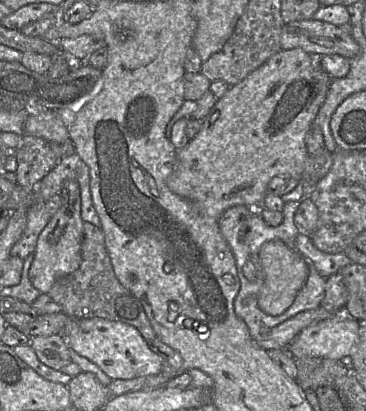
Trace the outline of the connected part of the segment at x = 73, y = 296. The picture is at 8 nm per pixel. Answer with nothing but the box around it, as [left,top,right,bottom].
[47,221,157,342]

